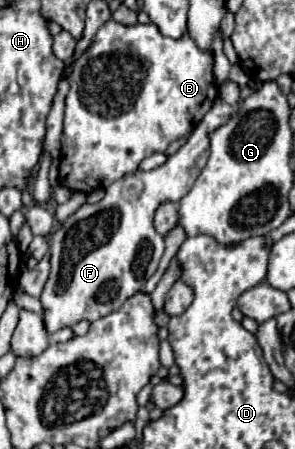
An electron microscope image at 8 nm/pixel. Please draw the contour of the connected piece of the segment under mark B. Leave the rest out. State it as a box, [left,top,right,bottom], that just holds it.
[60,20,216,192]

